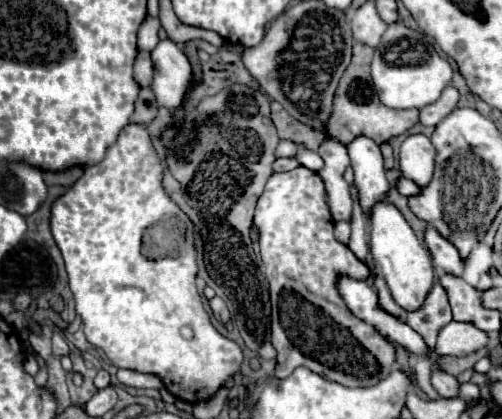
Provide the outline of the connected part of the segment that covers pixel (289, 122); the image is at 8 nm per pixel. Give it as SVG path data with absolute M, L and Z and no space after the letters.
M272 102L272 122L278 130L278 136L282 140L290 140L294 144L302 144L308 150L316 150L324 138L322 132L310 130L308 126L302 126L298 120L290 118L288 112L282 108L282 104Z

